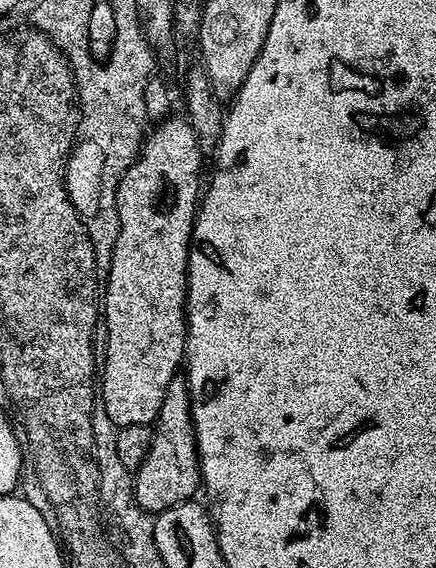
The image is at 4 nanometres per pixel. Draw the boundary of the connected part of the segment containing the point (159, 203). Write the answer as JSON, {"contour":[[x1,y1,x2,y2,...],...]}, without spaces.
{"contour":[[188,118,160,120,157,128,150,130,144,136,141,150,137,152,137,160,123,173,117,183,117,240,113,246,113,260,109,270,109,282,106,285,105,306,103,314,103,346,105,363,99,384,102,387,102,401,106,405,107,417,111,419,116,428,127,425,152,424,157,418,159,409,163,405,163,397,167,393,167,385,178,374,185,357,185,320,187,318,187,272,189,270,189,244,193,233,193,221,197,213,199,187,197,191,197,178,201,175,201,162,203,156,199,149,199,141,195,137,195,129,189,124]]}

